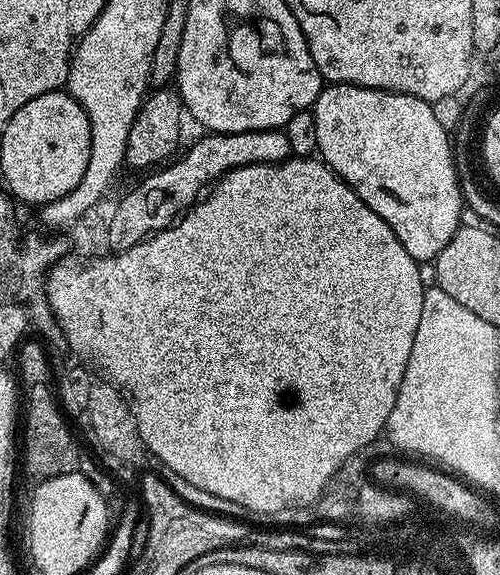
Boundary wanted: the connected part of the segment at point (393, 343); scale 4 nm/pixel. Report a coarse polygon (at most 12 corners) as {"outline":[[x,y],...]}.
{"outline":[[320,158],[66,260],[70,342],[247,513],[386,430],[419,261]]}

